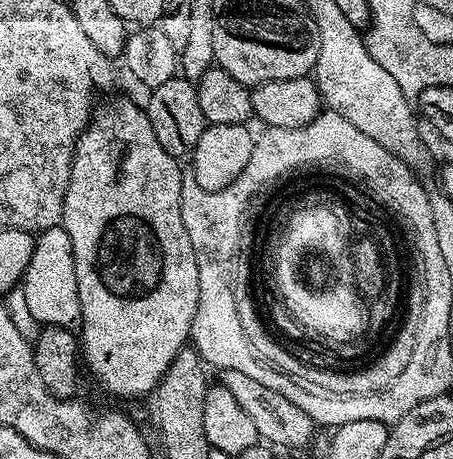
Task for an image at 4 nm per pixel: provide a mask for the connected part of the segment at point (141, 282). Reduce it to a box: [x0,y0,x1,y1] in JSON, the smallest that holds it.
[62,100,199,400]

